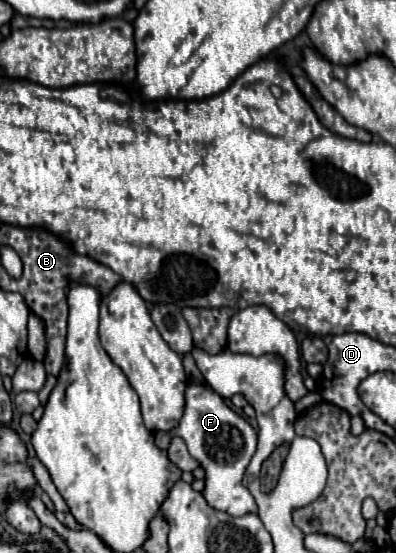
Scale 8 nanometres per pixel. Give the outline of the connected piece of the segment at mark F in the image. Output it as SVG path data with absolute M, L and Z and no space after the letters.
M190 382L186 386L186 408L178 426L168 432L156 432L154 444L166 450L172 436L184 438L190 456L204 468L206 476L202 494L214 510L226 512L230 516L244 516L258 512L254 496L242 484L246 466L256 450L256 430L242 416L232 412L218 394L214 394L208 386Z

